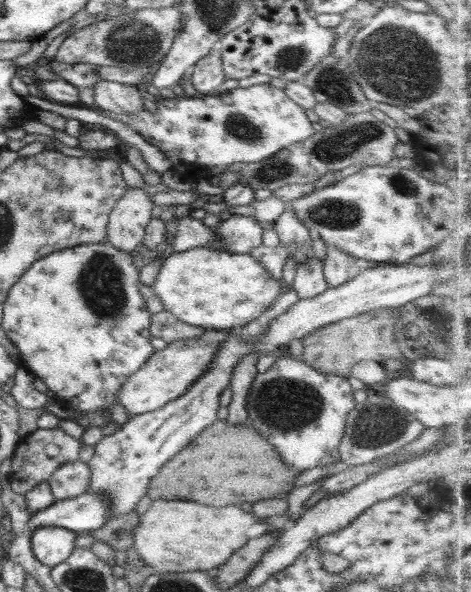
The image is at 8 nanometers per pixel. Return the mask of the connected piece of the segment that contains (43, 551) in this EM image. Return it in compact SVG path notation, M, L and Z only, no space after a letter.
M51 525L39 527L31 534L35 558L51 568L64 562L74 551L77 532Z

